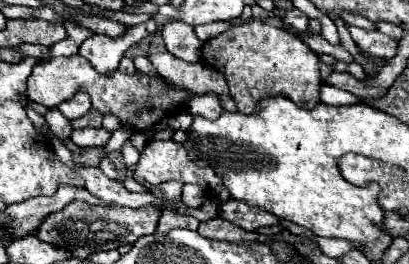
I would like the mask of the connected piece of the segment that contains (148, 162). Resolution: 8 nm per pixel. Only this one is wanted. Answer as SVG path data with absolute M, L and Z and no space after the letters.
M151 140L141 152L133 174L153 186L159 186L167 180L179 180L183 184L197 184L205 192L215 192L221 184L221 178L213 172L213 168L195 166L187 158L185 148L173 140Z

